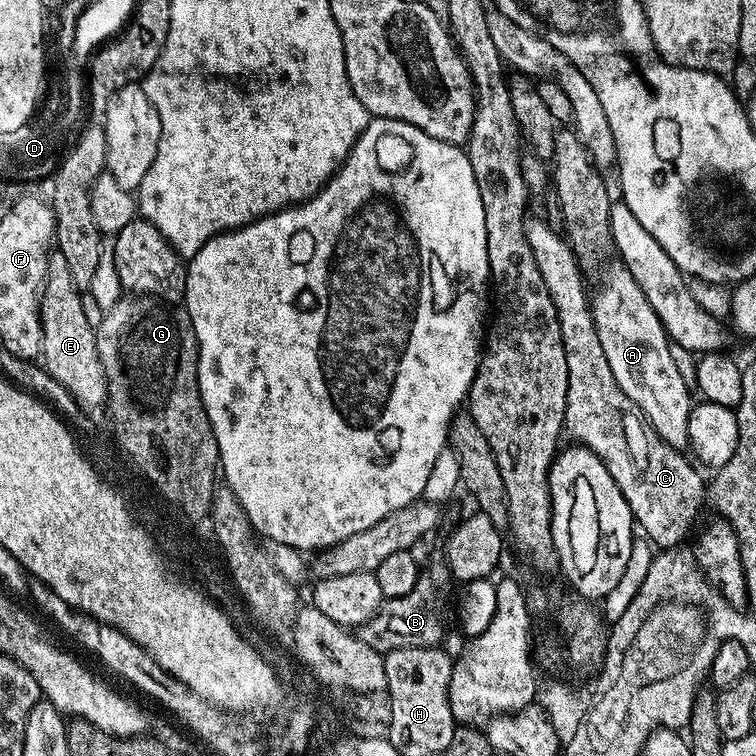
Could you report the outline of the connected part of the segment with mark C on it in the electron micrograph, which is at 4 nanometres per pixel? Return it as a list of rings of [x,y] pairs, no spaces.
[[[532,216],[525,219],[524,233],[526,234],[527,244],[530,246],[532,253],[535,256],[535,261],[538,262],[538,268],[542,273],[542,278],[546,282],[546,290],[550,294],[551,301],[554,302],[555,312],[558,314],[558,324],[560,326],[560,333],[562,334],[562,346],[566,350],[566,374],[567,374],[567,394],[566,394],[566,410],[564,411],[564,429],[565,435],[570,436],[575,443],[588,448],[591,452],[596,452],[602,460],[603,464],[610,471],[610,476],[614,480],[614,484],[618,486],[618,490],[622,491],[622,496],[630,506],[633,521],[637,527],[642,528],[641,532],[657,549],[671,550],[679,547],[685,540],[683,540],[694,524],[694,518],[698,514],[703,504],[707,501],[707,485],[706,480],[703,480],[701,474],[688,462],[689,457],[679,449],[670,446],[664,439],[654,430],[649,419],[646,418],[642,412],[642,408],[638,406],[630,398],[626,398],[626,394],[618,386],[618,382],[614,378],[614,374],[610,374],[610,362],[606,362],[606,354],[602,351],[602,342],[598,342],[598,330],[596,323],[592,317],[592,306],[588,293],[584,288],[584,280],[582,278],[583,267],[581,266],[569,242],[565,237],[560,237],[542,220],[532,218]]]

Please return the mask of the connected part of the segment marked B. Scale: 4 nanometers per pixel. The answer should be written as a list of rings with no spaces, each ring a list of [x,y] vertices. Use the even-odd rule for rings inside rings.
[[[429,563],[423,569],[410,594],[402,594],[402,598],[385,600],[377,610],[376,616],[370,618],[358,629],[358,635],[366,646],[375,652],[387,654],[399,648],[435,648],[444,636],[444,611],[448,608],[448,583],[454,577],[447,563]]]

